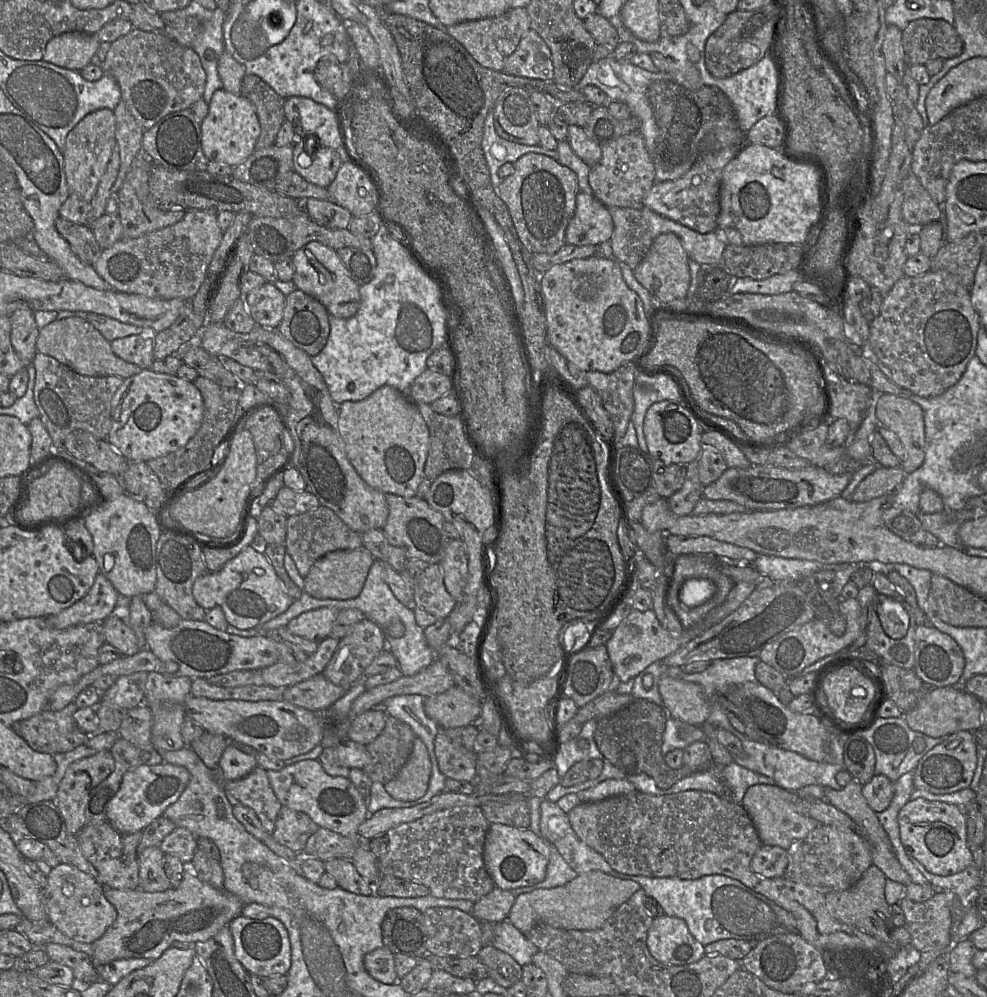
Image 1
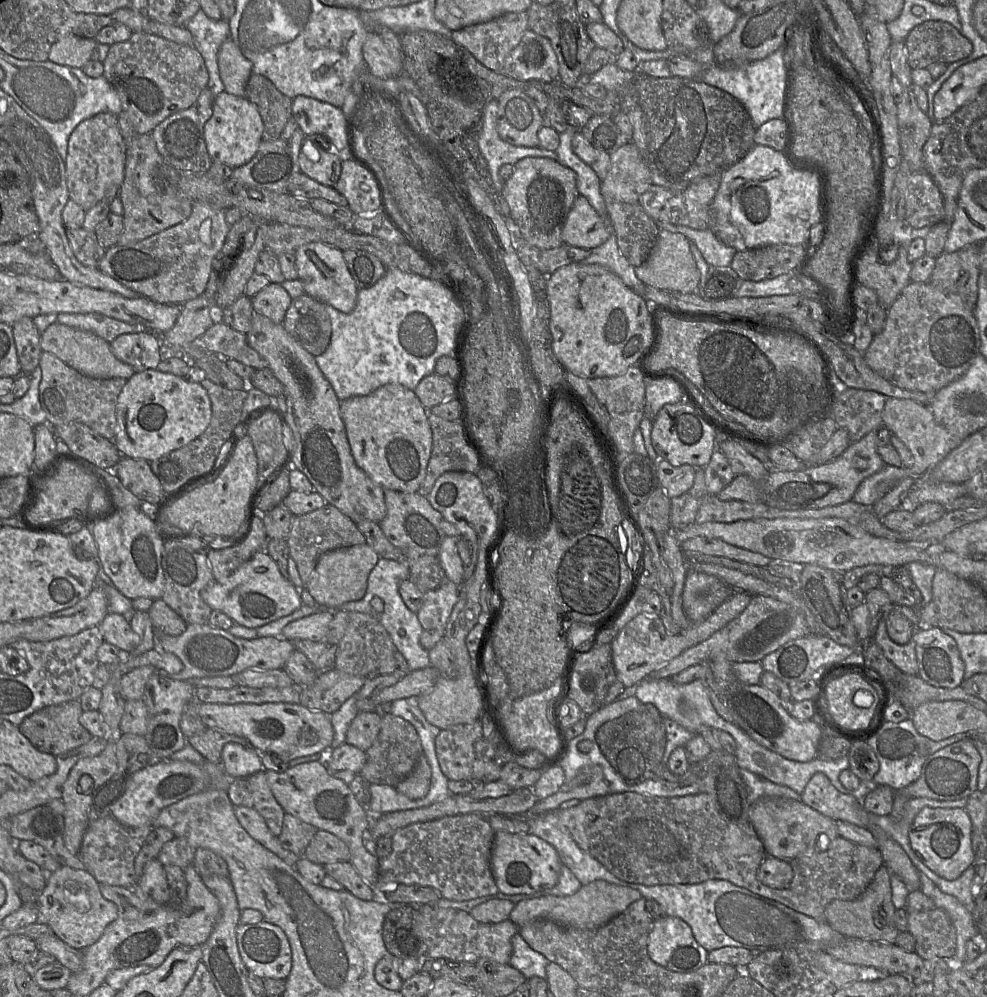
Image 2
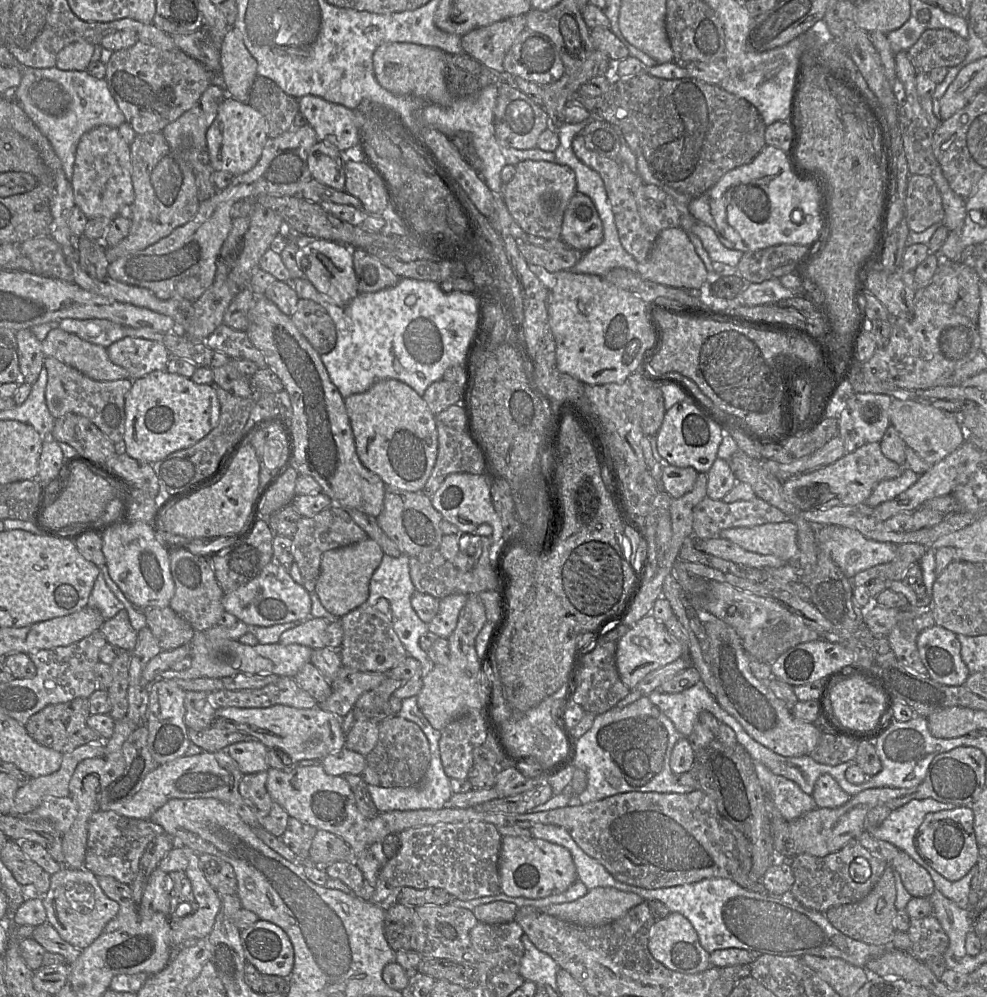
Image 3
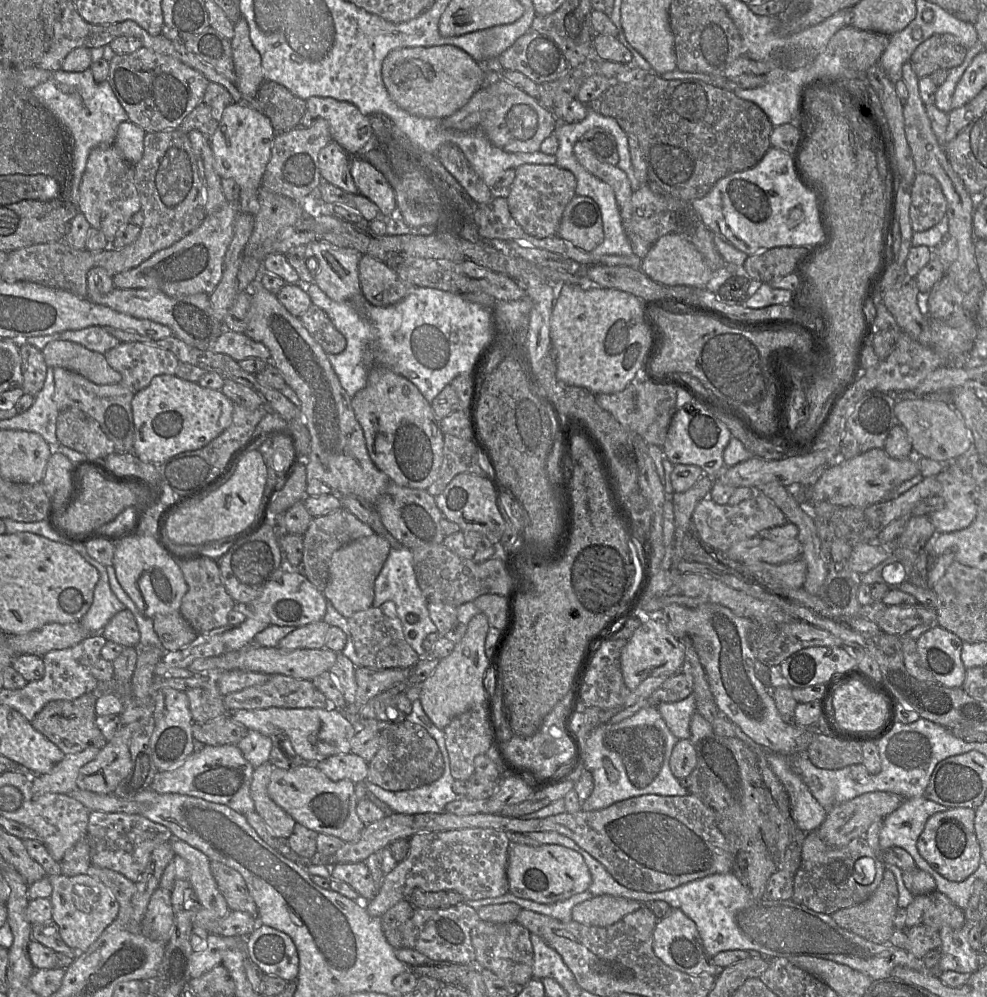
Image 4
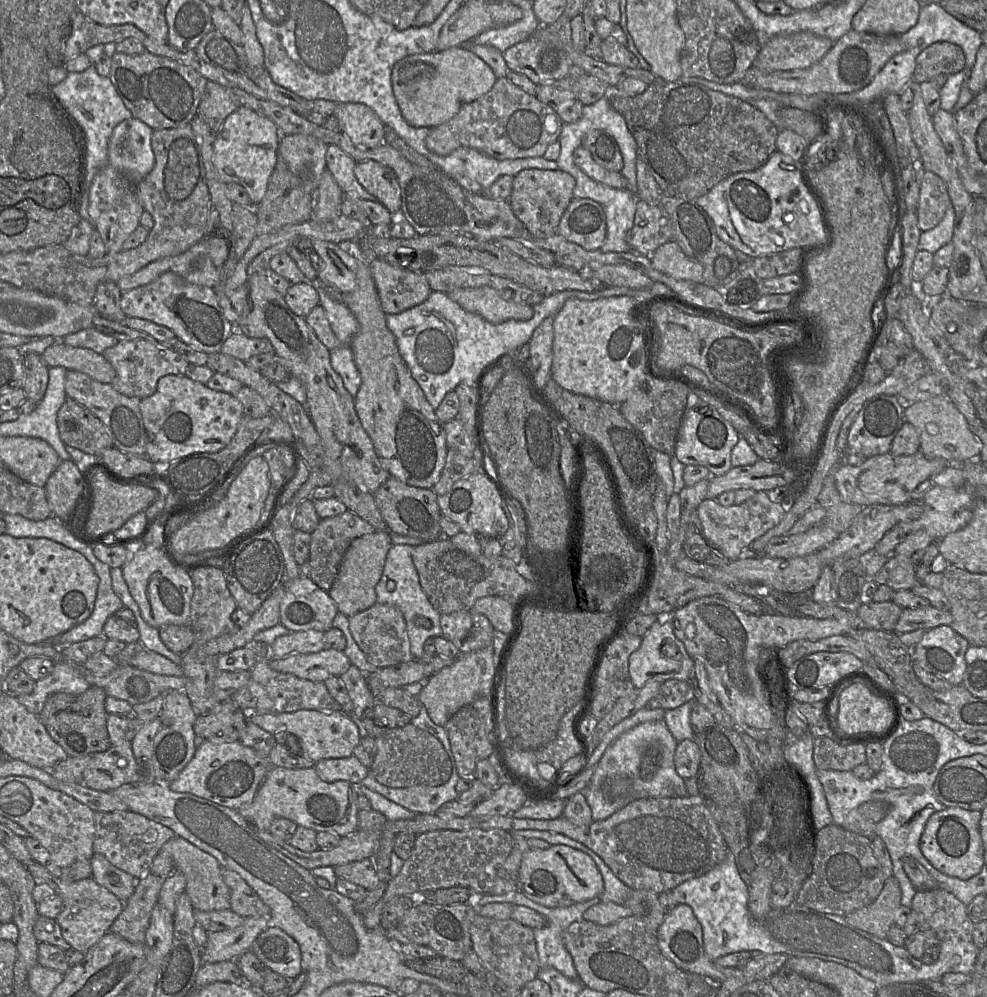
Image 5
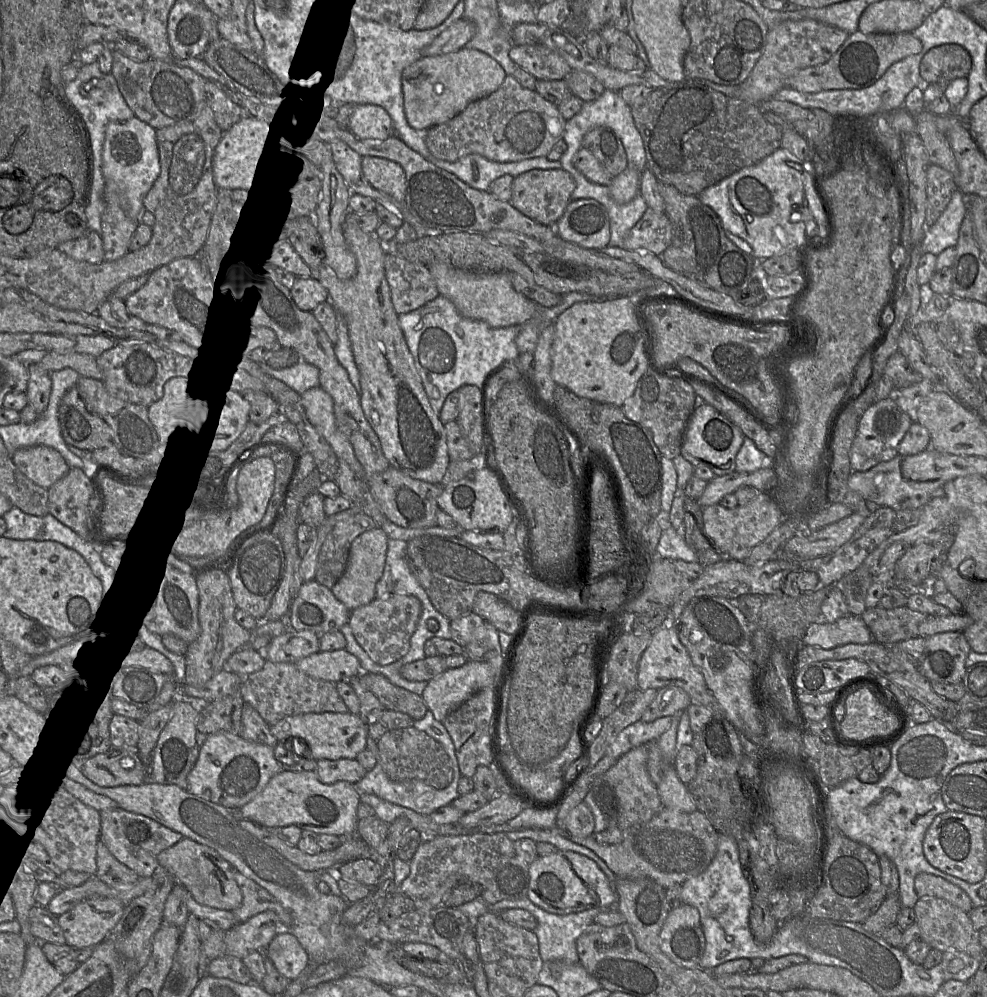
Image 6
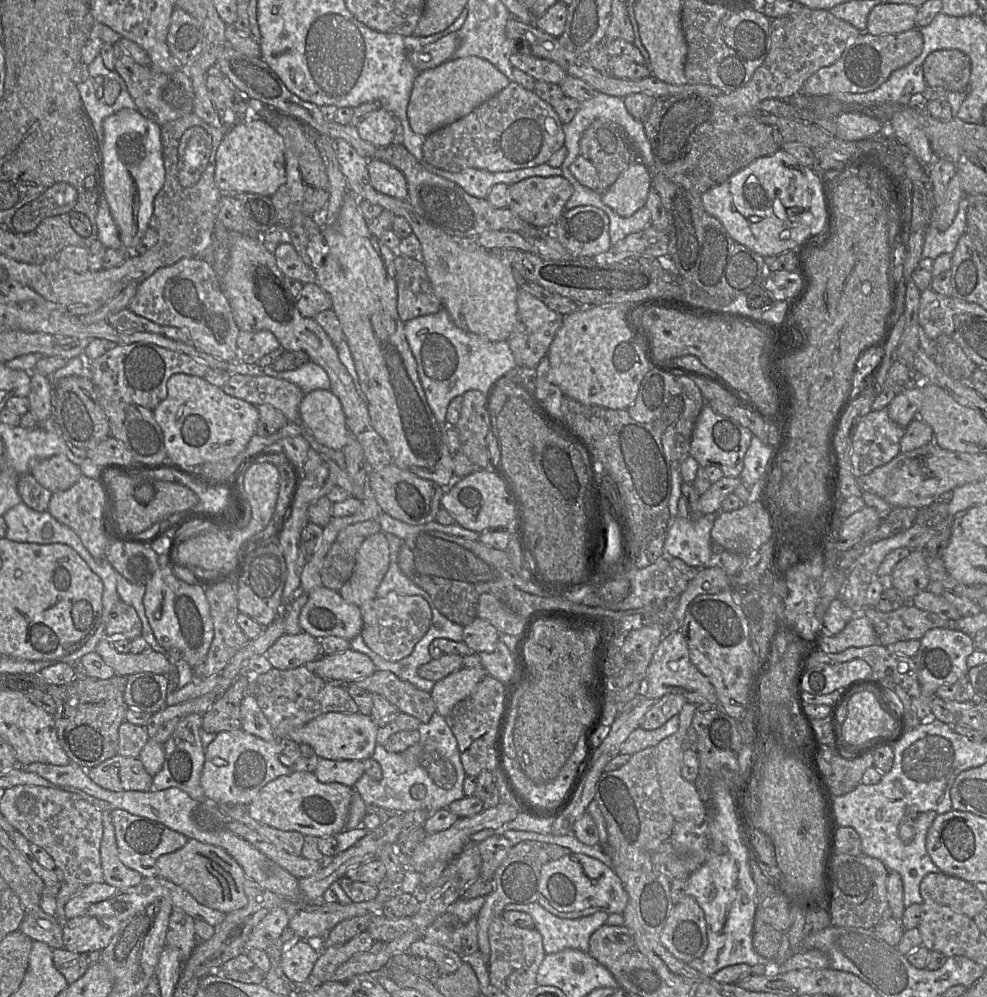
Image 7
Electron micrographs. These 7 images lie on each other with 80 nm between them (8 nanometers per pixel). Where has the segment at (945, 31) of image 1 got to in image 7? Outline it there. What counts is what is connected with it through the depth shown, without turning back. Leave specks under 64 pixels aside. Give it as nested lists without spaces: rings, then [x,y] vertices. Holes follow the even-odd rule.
[[[956,49],[931,52],[923,63],[924,80],[929,87],[947,92],[967,92],[971,74],[969,57]]]

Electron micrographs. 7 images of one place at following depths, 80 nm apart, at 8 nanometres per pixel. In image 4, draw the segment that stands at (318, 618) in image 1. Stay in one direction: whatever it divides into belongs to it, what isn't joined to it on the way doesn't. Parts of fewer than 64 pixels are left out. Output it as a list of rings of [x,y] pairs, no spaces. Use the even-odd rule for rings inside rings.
[[[321,620],[297,627],[282,638],[277,647],[286,650],[324,648],[329,626],[324,620]]]

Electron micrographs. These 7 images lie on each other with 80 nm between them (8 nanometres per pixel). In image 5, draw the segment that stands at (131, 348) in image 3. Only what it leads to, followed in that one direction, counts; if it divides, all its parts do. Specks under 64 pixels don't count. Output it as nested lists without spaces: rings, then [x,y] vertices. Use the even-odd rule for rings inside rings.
[[[145,340],[119,341],[115,346],[106,349],[104,357],[116,371],[112,385],[116,391],[140,399],[149,397],[156,392],[158,380],[166,375],[185,375],[190,362],[182,355],[166,348],[157,348]]]

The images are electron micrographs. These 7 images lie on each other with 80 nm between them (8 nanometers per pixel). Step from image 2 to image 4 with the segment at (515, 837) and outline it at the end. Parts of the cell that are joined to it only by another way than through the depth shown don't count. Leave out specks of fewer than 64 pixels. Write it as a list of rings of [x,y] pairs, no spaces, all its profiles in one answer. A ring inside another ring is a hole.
[[[510,843],[506,870],[508,891],[516,897],[552,904],[587,891],[592,877],[583,857],[576,851],[556,844],[539,846]]]

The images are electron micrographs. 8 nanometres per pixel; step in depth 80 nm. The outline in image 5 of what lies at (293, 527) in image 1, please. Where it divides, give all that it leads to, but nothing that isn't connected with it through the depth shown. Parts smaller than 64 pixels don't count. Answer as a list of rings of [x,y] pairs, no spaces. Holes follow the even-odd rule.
[[[349,510],[334,517],[320,519],[316,529],[310,533],[309,578],[319,588],[329,591],[338,574],[343,557],[352,541],[375,531],[377,530],[370,523]]]

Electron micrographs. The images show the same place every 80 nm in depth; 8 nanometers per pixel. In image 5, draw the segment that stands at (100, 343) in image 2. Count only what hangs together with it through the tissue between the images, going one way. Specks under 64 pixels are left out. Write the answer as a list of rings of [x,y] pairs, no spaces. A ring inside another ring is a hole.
[[[65,342],[49,346],[42,354],[48,367],[64,367],[87,374],[92,379],[109,384],[116,377],[116,371],[103,354],[88,348],[73,347]]]

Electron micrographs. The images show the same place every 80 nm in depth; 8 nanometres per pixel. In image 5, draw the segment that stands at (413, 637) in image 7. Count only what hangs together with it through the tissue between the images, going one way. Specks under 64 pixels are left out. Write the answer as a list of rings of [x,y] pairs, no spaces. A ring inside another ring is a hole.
[[[375,603],[370,608],[349,617],[349,627],[366,659],[377,668],[415,660],[411,653],[406,622],[397,606]]]

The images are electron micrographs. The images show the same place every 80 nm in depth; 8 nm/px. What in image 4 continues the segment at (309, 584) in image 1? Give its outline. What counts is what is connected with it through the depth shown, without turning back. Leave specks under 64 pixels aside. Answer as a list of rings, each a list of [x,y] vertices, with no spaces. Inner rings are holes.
[[[373,533],[371,536],[358,538],[334,552],[329,562],[329,580],[322,593],[341,615],[349,618],[358,611],[372,607],[374,582],[390,550],[389,541]]]

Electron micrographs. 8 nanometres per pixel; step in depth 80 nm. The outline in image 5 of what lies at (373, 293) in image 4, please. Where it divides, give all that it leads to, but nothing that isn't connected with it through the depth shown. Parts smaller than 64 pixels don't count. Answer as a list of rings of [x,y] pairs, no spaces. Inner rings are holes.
[[[370,258],[369,268],[385,314],[399,314],[423,303],[432,292],[425,272],[400,269]]]

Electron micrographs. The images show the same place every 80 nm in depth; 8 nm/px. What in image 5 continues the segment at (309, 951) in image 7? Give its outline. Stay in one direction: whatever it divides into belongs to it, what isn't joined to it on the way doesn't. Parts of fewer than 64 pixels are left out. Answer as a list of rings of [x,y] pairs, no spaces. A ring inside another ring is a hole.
[[[268,927],[253,942],[250,951],[264,967],[288,981],[301,974],[301,952],[298,944],[277,927]]]

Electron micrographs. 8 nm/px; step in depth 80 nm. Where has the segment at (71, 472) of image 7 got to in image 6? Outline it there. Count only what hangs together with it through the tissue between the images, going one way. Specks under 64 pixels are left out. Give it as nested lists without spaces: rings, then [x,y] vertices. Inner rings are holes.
[[[45,445],[18,449],[11,458],[26,477],[46,489],[64,477],[71,468],[57,450]]]

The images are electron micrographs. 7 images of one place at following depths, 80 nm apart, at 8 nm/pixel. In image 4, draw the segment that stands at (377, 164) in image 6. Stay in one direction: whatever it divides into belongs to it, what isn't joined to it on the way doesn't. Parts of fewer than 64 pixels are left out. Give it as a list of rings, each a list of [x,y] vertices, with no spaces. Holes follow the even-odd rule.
[[[352,157],[350,173],[358,192],[378,206],[383,218],[390,217],[396,209],[396,196],[385,176],[361,157]]]

